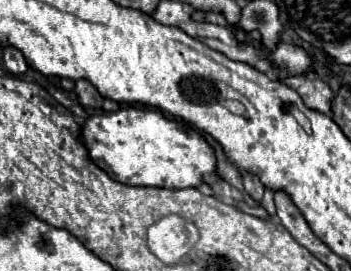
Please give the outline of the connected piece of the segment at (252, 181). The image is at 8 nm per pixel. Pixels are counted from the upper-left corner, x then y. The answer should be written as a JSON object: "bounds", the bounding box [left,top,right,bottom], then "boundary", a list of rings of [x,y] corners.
{"bounds":[243,173,265,203],"boundary":[[[243,173],[243,183],[245,183],[245,191],[259,203],[263,199],[263,193],[265,193],[263,183],[251,173]]]}

